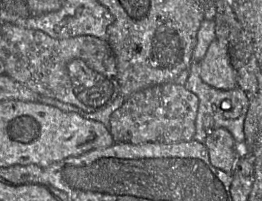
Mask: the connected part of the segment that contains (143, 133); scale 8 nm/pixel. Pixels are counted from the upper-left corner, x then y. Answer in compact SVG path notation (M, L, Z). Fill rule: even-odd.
M171 82L138 91L124 101L110 117L110 133L117 142L177 143L193 139L198 97L185 86Z

